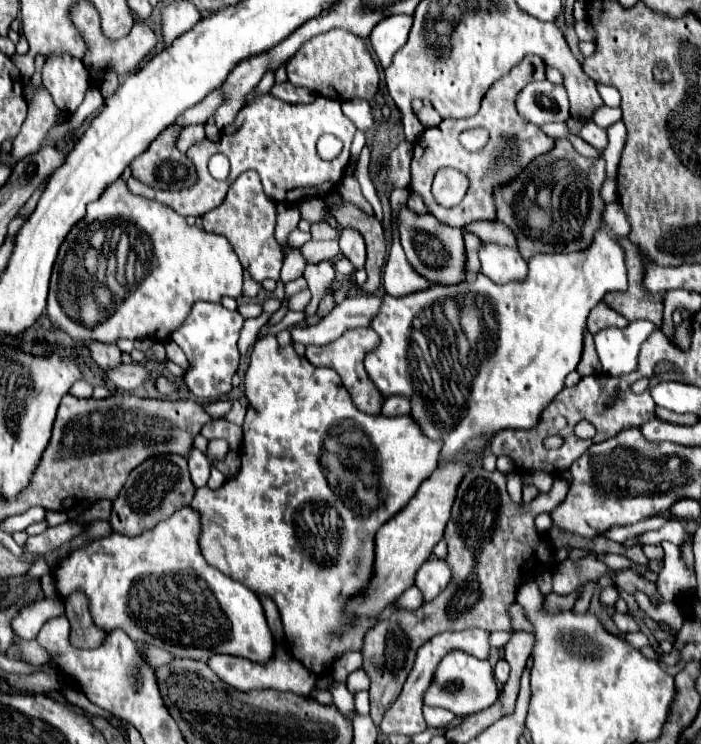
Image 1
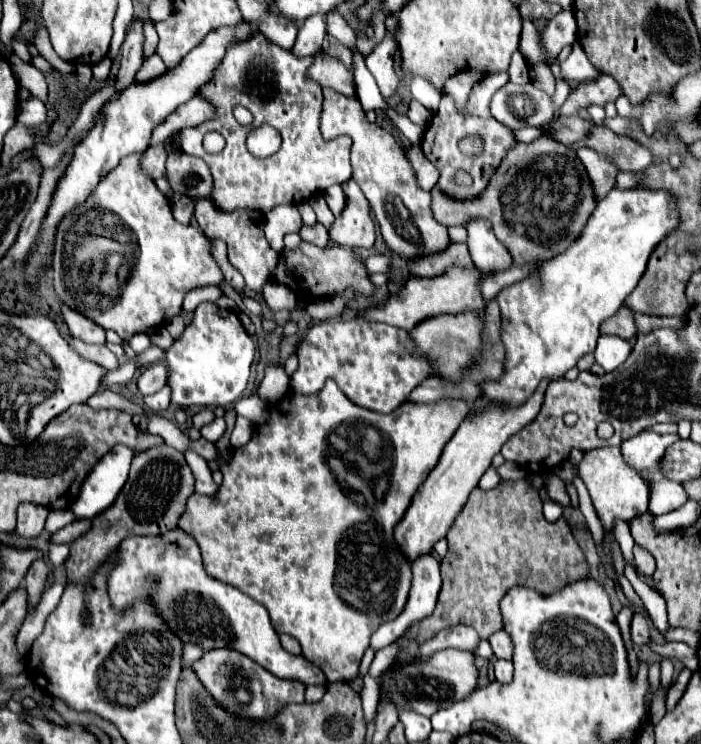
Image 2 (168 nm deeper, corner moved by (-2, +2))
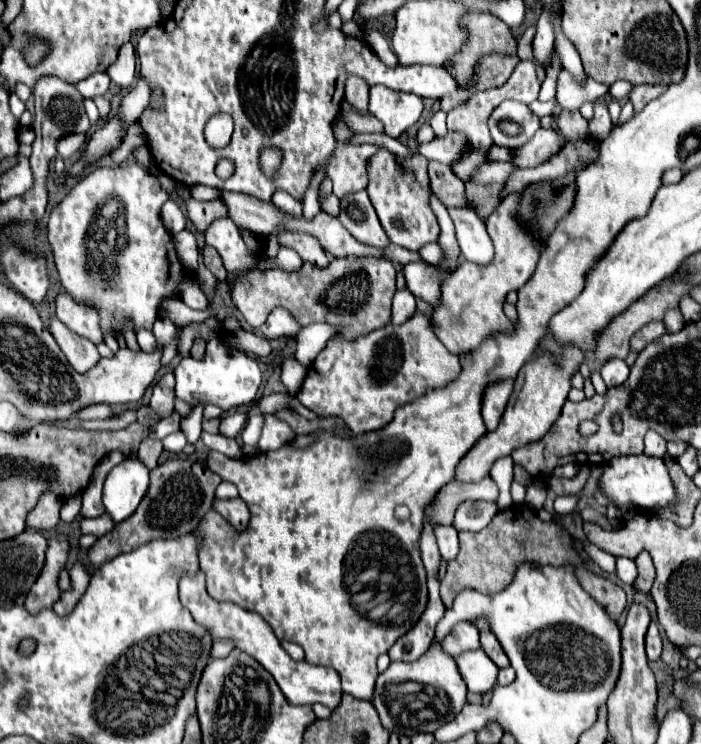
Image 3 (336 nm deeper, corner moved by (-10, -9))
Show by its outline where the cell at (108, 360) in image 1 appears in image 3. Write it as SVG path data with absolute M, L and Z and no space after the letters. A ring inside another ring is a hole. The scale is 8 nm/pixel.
M66 292L58 294L58 298L56 298L56 316L72 332L88 338L96 346L104 342L102 330L98 324L98 312L94 308L86 308L82 304L74 302L74 298L68 296Z

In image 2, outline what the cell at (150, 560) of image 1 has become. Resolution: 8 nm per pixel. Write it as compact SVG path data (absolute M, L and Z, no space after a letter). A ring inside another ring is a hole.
M180 529L156 537L132 535L122 541L118 551L120 563L108 579L108 595L116 609L124 609L144 591L152 591L154 603L164 621L184 643L200 645L204 651L216 647L236 649L280 679L292 679L304 685L324 685L326 677L316 669L316 665L306 661L302 655L292 655L282 649L264 605L232 585L214 581L204 571L200 549L190 535ZM152 575L156 575L158 581L150 581Z

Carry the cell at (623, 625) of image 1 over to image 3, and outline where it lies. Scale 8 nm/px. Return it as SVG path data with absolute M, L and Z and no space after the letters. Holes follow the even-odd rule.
M652 622L648 632L646 632L646 654L648 654L648 660L658 660L660 658L660 652L662 652L662 638L660 638L660 630L658 626Z

